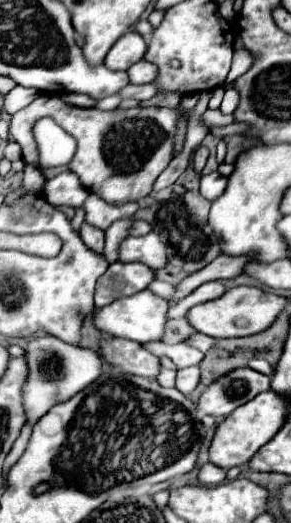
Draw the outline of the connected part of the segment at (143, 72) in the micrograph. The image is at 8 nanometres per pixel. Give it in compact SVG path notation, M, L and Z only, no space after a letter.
M140 60L128 68L128 76L132 84L148 84L156 78L156 66L148 64L146 60Z

